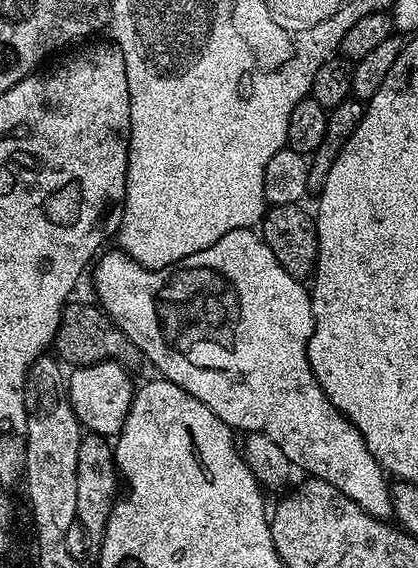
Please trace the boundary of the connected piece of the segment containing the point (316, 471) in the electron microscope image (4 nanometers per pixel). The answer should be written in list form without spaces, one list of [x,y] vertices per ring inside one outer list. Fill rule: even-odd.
[[[251,229],[230,231],[213,245],[209,245],[181,261],[171,263],[168,267],[158,269],[140,267],[139,264],[124,255],[122,250],[114,250],[109,252],[108,255],[106,253],[100,254],[94,264],[94,267],[96,266],[95,295],[99,298],[97,300],[98,306],[111,318],[116,327],[120,327],[126,333],[128,339],[135,344],[136,352],[140,356],[144,355],[159,370],[156,372],[162,378],[167,379],[170,383],[176,383],[181,389],[185,389],[185,393],[189,393],[197,401],[205,404],[228,427],[232,429],[240,427],[243,433],[262,431],[264,435],[273,437],[273,441],[277,441],[281,453],[285,453],[285,457],[289,457],[291,464],[298,470],[300,467],[301,470],[307,471],[303,473],[308,476],[324,479],[329,485],[341,489],[341,493],[345,493],[345,497],[357,501],[373,517],[386,520],[392,518],[391,488],[388,478],[386,480],[383,477],[383,475],[385,476],[384,468],[379,466],[379,462],[375,460],[373,453],[365,445],[359,430],[331,404],[329,397],[323,395],[321,385],[311,368],[311,362],[307,356],[307,346],[315,328],[315,318],[311,312],[311,296],[308,288],[300,280],[295,279],[289,273],[285,273],[285,269],[281,269],[281,261],[277,261],[277,257],[273,257],[273,249],[269,249],[269,245],[263,238]]]

